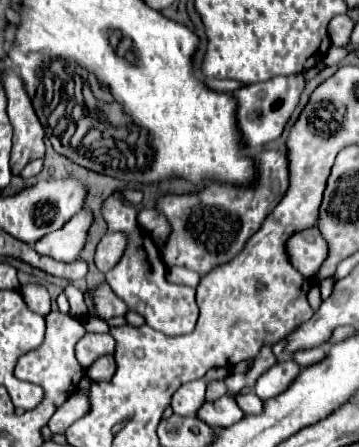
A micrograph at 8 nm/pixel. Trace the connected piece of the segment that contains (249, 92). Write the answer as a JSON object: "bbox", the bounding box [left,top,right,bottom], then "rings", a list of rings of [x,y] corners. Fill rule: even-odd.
{"bbox":[233,74,305,148],"rings":[[[299,74],[299,76],[275,76],[267,82],[257,82],[257,84],[245,86],[241,90],[235,90],[233,96],[239,102],[237,122],[239,122],[239,130],[243,134],[243,142],[249,148],[253,148],[253,146],[263,146],[263,144],[279,138],[287,120],[291,118],[293,110],[299,104],[303,88],[305,88],[305,78]]]}

